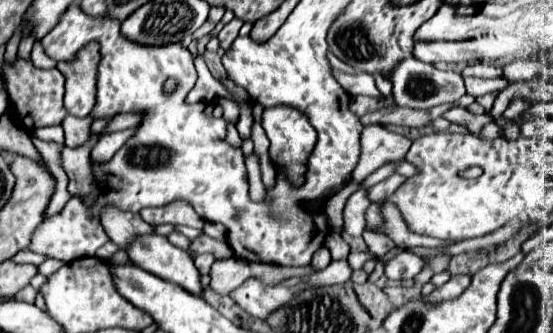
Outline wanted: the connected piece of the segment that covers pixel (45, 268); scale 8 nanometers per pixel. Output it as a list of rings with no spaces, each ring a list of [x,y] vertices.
[[[47,259],[45,262],[43,262],[38,266],[38,272],[45,276],[50,276],[65,264],[66,263],[63,261],[59,261],[55,259]]]

